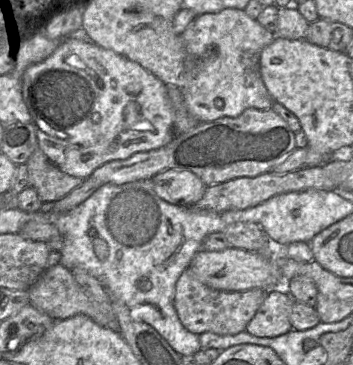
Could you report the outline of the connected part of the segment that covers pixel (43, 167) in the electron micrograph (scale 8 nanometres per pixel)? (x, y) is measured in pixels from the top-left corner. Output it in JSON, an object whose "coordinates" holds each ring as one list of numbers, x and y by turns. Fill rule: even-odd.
{"coordinates":[[37,147,27,163,29,186,34,188,42,203,56,202,83,183,83,179,61,171]]}

